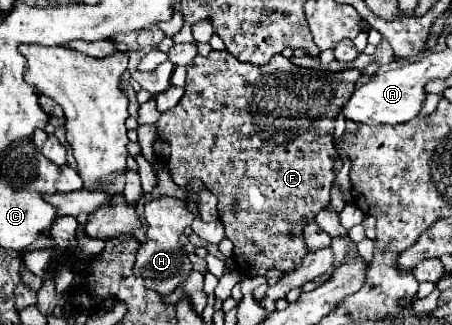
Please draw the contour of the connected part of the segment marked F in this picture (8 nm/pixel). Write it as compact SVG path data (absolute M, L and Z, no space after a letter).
M222 50L222 52L210 52L208 56L196 56L190 64L188 64L188 80L186 80L186 92L182 96L182 100L172 108L162 112L160 120L156 122L156 130L158 136L164 138L170 148L170 160L168 160L168 168L172 174L172 180L178 186L186 186L188 180L192 178L200 178L204 182L204 186L218 198L218 216L220 222L224 224L226 236L234 242L234 262L240 268L242 276L264 276L270 268L278 268L282 272L290 272L296 266L300 266L302 258L308 254L306 244L302 240L302 228L314 220L314 216L330 202L330 188L332 182L338 174L338 170L342 168L340 156L332 144L332 134L334 134L334 120L336 114L340 112L340 108L344 106L344 102L348 102L348 98L354 92L356 80L360 78L358 70L344 70L344 72L320 72L320 70L308 70L308 68L298 68L294 66L288 58L276 54L268 64L264 66L254 66L254 64L246 64L246 62L238 62L230 52Z

